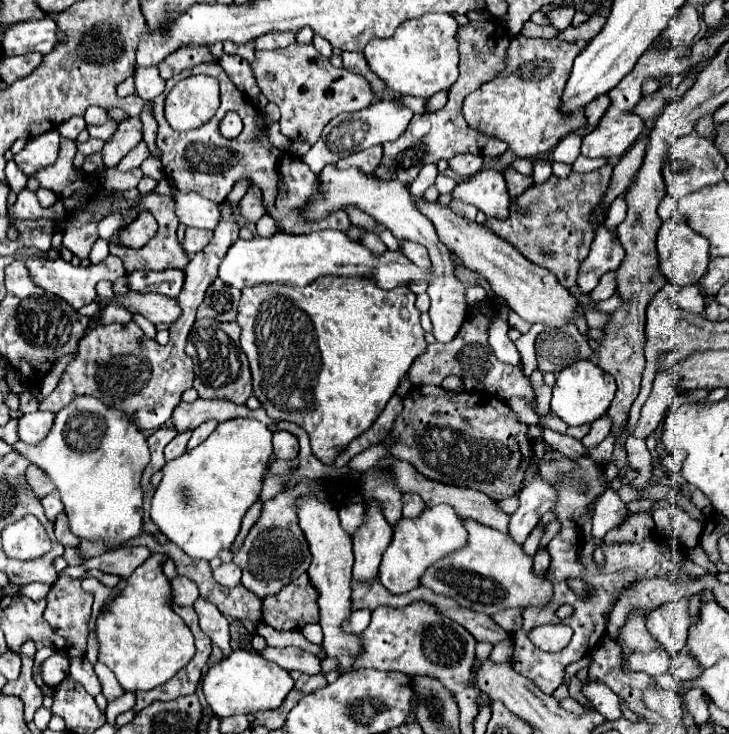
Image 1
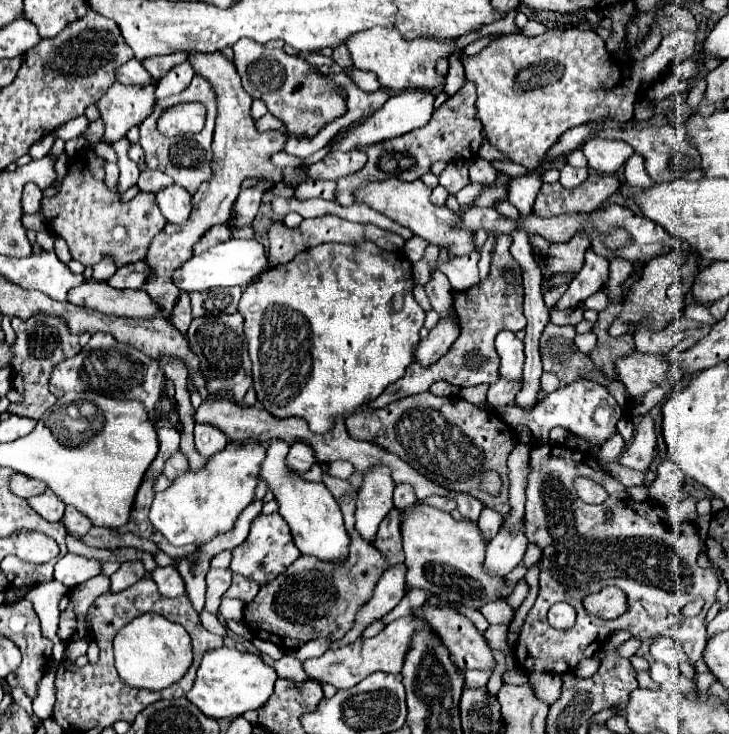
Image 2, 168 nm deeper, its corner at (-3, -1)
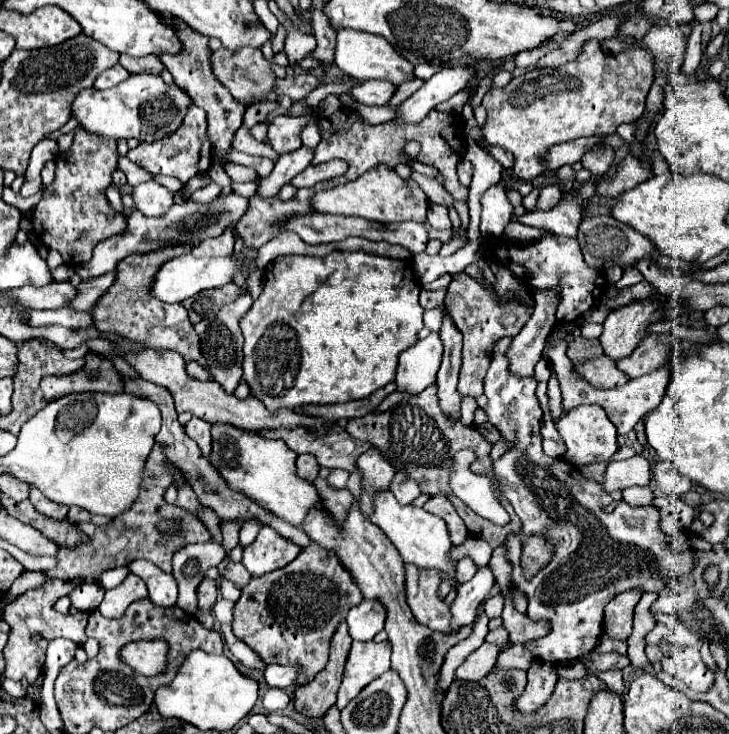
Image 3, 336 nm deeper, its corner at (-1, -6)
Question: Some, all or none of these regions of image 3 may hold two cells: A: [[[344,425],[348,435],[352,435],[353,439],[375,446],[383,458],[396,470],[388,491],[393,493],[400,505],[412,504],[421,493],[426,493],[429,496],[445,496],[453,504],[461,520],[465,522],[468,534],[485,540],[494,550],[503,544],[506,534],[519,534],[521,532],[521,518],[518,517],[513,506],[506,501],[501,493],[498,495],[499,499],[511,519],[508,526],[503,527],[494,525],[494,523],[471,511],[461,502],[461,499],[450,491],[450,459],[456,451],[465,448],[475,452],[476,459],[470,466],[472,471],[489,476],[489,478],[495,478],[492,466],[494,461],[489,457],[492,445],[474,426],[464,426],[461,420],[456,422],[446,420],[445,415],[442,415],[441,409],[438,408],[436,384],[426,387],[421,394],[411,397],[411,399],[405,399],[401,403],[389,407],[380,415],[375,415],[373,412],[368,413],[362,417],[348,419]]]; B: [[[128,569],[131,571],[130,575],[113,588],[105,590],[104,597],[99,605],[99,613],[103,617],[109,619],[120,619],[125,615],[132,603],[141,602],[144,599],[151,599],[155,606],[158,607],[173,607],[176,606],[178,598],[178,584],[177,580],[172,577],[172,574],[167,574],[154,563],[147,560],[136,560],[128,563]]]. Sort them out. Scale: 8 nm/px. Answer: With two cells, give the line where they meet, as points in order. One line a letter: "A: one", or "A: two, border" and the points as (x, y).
A: two, border (396, 470), (403, 470), (418, 484), (422, 492)
B: two, border (131, 573), (133, 572), (144, 583), (148, 597)

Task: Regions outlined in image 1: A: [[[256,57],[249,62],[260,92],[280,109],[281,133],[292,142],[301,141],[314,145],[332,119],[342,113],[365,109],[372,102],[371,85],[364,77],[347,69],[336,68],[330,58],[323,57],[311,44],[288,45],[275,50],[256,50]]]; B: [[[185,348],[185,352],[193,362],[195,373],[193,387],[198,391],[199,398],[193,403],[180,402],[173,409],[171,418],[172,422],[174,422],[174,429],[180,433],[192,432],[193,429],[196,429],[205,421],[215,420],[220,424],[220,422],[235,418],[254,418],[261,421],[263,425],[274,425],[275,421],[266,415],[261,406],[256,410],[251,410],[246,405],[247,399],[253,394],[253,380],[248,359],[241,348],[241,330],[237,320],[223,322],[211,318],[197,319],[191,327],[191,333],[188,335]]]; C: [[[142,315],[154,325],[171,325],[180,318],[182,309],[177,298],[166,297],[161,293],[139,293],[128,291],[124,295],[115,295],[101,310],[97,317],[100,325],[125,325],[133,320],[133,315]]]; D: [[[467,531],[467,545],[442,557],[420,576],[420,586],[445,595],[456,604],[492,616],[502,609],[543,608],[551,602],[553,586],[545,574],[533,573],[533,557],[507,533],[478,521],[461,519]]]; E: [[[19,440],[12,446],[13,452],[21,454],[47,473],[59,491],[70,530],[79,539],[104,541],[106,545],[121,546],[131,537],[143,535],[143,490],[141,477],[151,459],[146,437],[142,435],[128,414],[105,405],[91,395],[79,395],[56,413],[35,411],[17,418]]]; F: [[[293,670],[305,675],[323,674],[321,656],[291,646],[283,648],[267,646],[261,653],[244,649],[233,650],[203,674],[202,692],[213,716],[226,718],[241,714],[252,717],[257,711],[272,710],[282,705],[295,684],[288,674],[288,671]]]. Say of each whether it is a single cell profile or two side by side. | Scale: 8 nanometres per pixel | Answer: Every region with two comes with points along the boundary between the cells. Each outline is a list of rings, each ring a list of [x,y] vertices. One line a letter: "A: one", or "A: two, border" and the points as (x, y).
A: one
B: two, border (199, 398), (224, 398), (232, 400), (237, 404), (245, 404)
C: two, border (109, 303), (121, 304), (132, 315)
D: one
E: two, border (55, 413), (50, 427), (41, 440), (35, 444), (27, 444), (22, 440), (18, 440)
F: two, border (260, 654), (274, 662), (287, 671)

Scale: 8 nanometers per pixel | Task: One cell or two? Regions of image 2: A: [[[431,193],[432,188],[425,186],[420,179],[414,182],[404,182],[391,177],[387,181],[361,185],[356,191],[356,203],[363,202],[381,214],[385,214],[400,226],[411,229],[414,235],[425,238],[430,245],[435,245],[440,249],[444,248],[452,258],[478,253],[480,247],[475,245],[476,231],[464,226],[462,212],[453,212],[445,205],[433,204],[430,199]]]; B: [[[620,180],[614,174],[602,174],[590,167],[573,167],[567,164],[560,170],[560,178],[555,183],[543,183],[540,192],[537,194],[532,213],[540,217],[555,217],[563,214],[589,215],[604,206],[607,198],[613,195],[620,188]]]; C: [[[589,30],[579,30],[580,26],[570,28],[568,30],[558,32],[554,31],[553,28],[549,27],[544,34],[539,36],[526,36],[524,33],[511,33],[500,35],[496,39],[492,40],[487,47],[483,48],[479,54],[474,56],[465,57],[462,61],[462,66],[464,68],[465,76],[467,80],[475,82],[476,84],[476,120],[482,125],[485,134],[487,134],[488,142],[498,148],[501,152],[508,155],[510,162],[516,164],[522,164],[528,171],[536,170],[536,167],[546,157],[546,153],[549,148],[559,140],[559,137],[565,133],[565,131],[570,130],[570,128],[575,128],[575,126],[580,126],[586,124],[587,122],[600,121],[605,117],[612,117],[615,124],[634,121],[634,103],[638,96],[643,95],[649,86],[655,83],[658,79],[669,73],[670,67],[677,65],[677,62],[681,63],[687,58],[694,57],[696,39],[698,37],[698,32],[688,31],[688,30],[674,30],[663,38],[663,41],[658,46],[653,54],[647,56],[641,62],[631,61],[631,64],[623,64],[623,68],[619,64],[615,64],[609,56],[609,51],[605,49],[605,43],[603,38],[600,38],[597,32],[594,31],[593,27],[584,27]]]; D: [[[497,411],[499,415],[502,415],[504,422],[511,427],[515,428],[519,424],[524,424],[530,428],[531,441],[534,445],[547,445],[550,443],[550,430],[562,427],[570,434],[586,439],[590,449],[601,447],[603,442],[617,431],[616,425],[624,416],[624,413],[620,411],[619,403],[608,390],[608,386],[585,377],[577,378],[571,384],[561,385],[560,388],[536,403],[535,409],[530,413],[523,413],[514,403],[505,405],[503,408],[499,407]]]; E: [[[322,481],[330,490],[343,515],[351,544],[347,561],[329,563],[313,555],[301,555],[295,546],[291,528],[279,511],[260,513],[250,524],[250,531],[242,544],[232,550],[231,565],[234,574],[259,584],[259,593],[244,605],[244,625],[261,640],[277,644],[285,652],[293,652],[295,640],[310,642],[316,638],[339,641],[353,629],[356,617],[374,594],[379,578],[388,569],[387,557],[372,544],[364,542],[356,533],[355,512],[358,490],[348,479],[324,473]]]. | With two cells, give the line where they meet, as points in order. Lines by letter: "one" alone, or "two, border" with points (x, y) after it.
A: one
B: two, border (591, 170), (579, 185), (570, 188), (557, 181)
C: one
D: one
E: two, border (302, 555), (289, 567), (260, 587)

